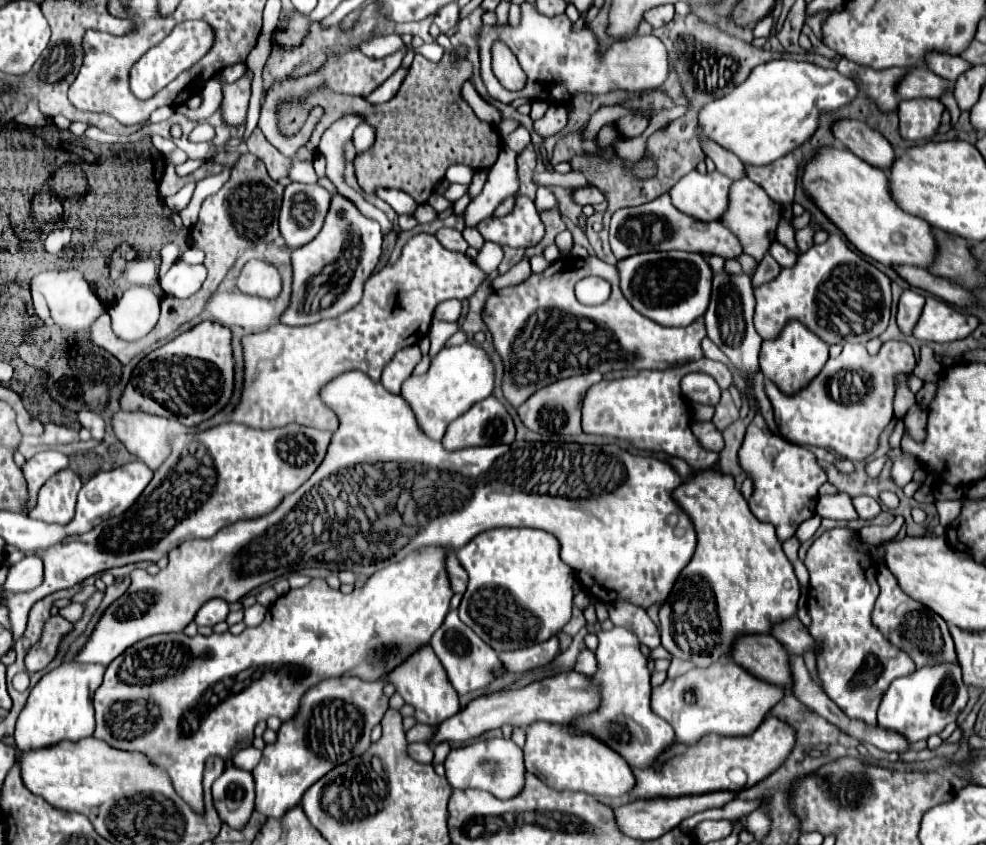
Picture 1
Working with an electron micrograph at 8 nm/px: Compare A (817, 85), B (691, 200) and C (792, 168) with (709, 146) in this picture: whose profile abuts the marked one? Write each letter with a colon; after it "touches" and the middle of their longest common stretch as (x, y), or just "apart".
A: touches (719, 144)
B: touches (725, 174)
C: touches (744, 171)

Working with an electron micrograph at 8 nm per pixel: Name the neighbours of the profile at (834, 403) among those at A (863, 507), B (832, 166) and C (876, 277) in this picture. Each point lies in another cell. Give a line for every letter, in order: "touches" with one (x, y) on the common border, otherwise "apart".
A: apart
B: apart
C: touches (854, 341)

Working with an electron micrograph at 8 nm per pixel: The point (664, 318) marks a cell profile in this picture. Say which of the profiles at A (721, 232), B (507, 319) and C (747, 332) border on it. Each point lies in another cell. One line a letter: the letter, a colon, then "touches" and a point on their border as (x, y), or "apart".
A: touches (663, 250)
B: touches (644, 314)
C: touches (710, 294)

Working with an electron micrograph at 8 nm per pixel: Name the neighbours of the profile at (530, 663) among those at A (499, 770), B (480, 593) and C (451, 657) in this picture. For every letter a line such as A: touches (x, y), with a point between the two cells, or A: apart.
A: apart
B: touches (527, 646)
C: touches (499, 659)

